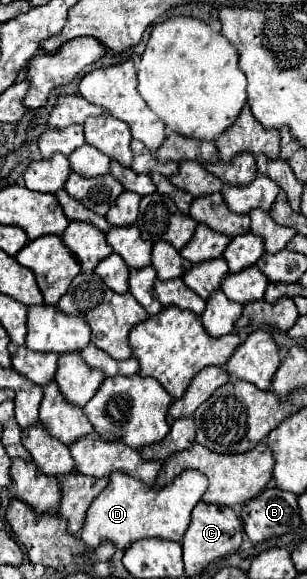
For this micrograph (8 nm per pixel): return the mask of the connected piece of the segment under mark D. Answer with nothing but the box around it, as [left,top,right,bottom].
[81,471,207,551]

